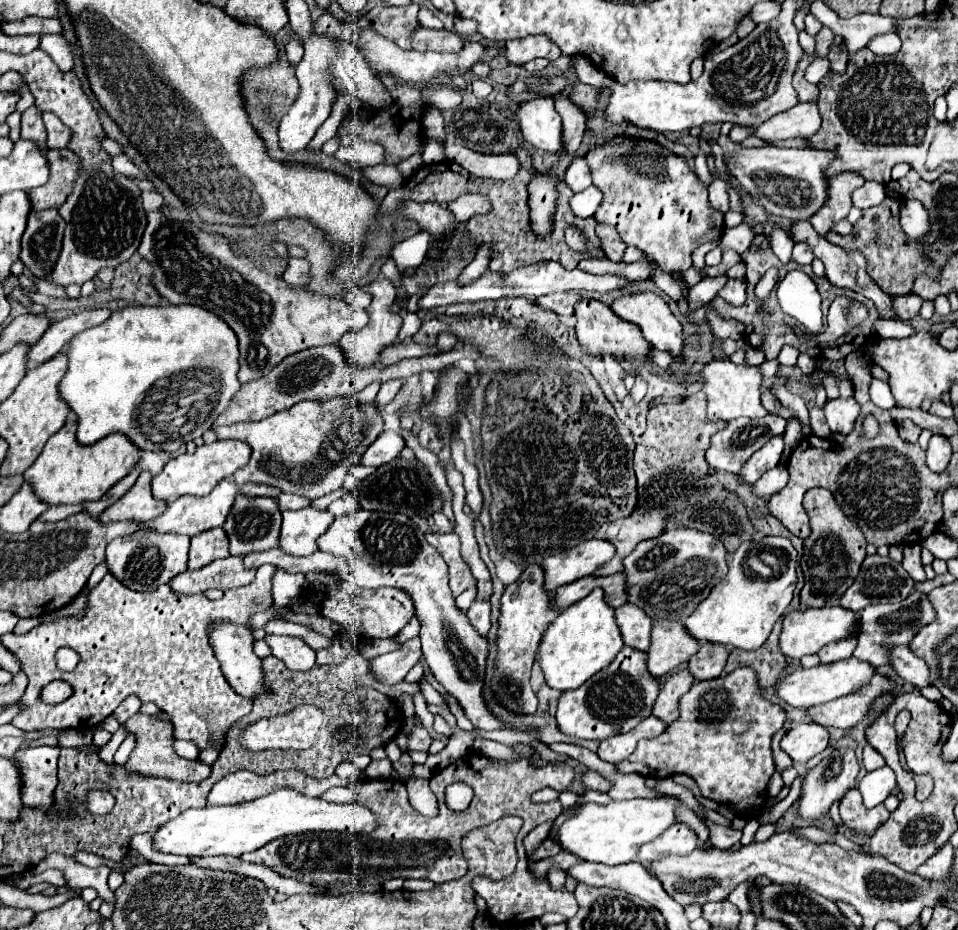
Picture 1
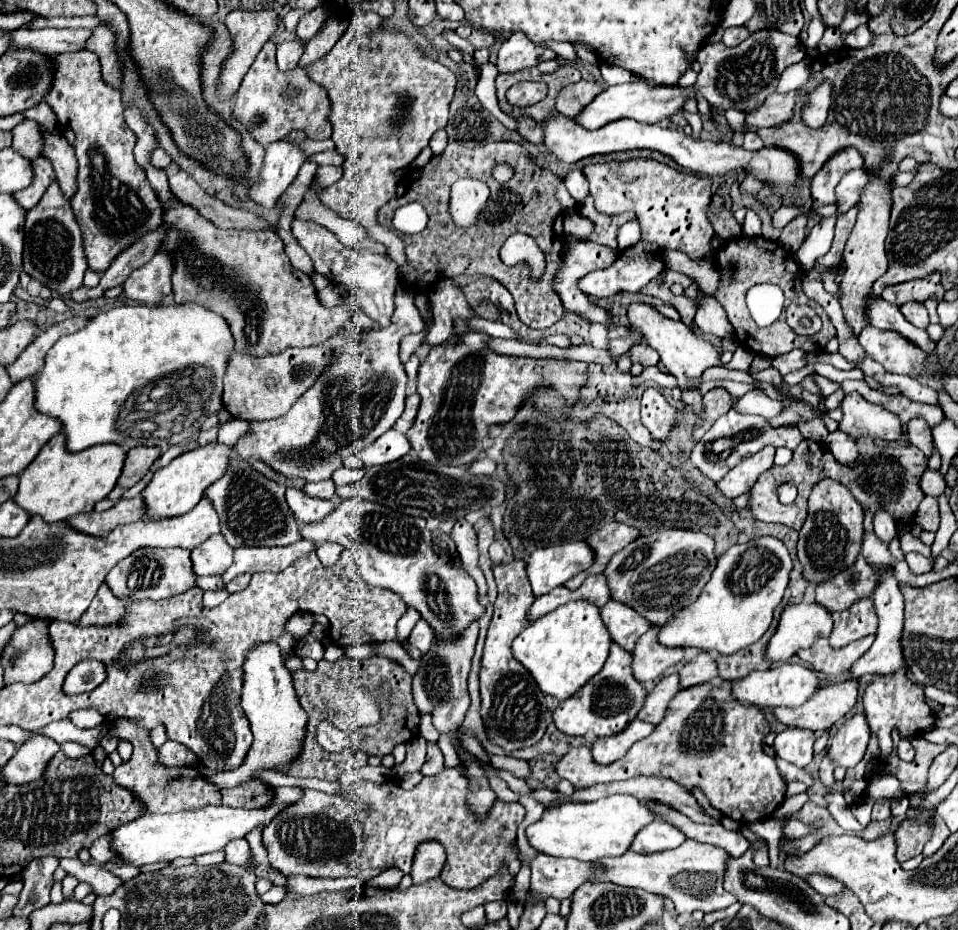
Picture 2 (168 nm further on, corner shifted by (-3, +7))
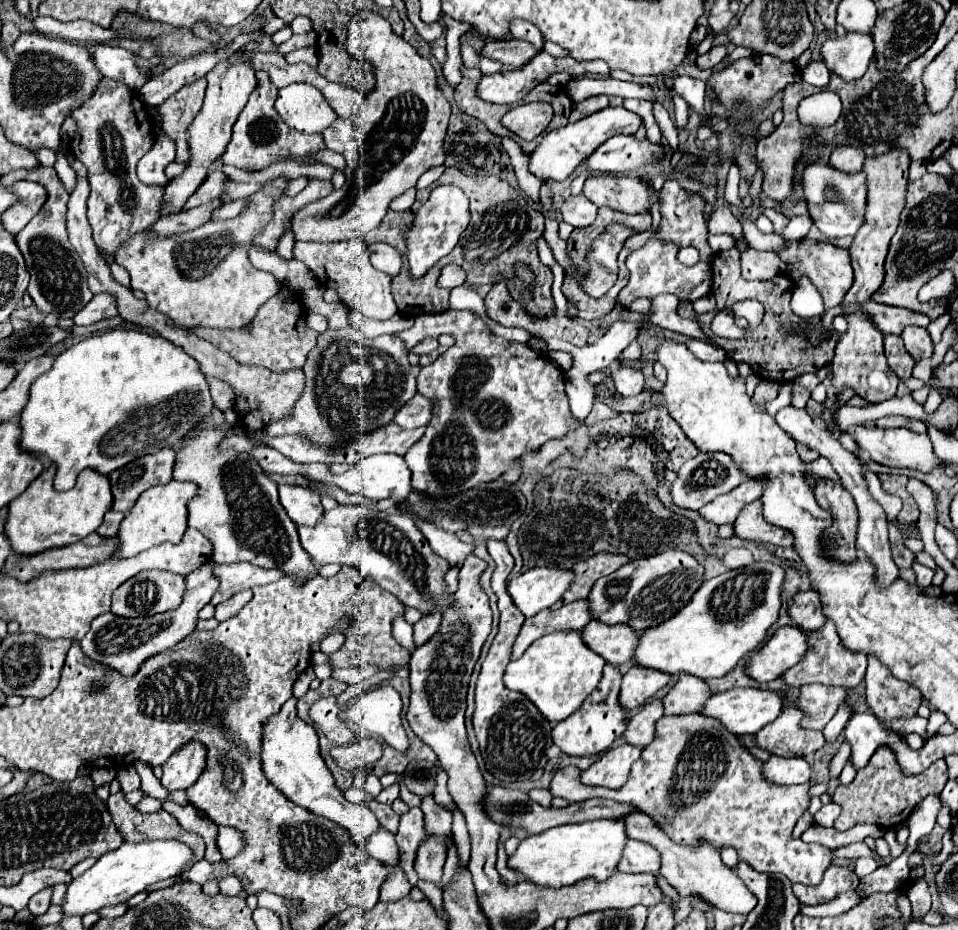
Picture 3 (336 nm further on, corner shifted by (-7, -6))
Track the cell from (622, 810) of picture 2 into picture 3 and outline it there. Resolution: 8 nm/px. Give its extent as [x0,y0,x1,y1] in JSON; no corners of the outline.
[509,818,629,886]

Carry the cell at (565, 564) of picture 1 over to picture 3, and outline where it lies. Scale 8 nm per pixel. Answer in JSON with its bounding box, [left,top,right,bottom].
[509,568,571,616]

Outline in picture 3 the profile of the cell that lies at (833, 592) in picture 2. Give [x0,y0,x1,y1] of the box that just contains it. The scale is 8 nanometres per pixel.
[789,588,827,630]

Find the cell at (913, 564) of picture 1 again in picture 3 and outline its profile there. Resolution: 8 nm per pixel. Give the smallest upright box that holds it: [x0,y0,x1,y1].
[913,564,935,586]

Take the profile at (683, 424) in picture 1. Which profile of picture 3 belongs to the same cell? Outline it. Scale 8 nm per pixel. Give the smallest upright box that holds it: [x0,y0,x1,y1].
[553,552,629,608]

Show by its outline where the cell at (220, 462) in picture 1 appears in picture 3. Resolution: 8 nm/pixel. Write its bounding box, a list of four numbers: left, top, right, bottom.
[113,480,199,558]

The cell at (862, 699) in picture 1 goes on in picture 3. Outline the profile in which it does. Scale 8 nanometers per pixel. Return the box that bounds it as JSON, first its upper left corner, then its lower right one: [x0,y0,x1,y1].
[757,706,823,756]

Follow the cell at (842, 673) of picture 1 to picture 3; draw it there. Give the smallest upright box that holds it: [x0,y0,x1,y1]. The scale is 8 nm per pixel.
[703,688,787,736]

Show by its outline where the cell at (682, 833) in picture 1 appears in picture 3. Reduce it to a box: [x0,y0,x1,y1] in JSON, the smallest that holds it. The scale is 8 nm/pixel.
[617,840,659,872]

